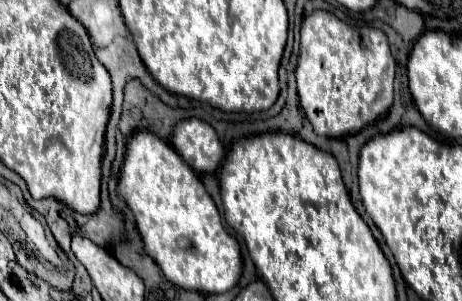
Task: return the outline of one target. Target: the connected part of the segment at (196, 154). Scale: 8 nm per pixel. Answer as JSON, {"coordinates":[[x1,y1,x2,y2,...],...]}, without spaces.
{"coordinates":[[185,119,177,123,171,143,197,173,215,173,225,155,215,129,201,119]]}

